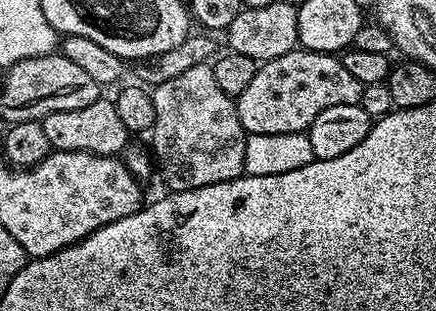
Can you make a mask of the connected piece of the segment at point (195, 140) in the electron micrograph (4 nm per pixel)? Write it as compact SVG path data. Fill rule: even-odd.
M209 64L188 67L184 75L168 79L153 86L152 94L155 103L155 125L148 139L154 144L152 157L156 169L162 172L162 181L169 192L192 191L208 187L214 183L231 181L245 174L244 147L248 136L246 128L240 123L240 115L235 98L224 95L214 78L214 70Z

